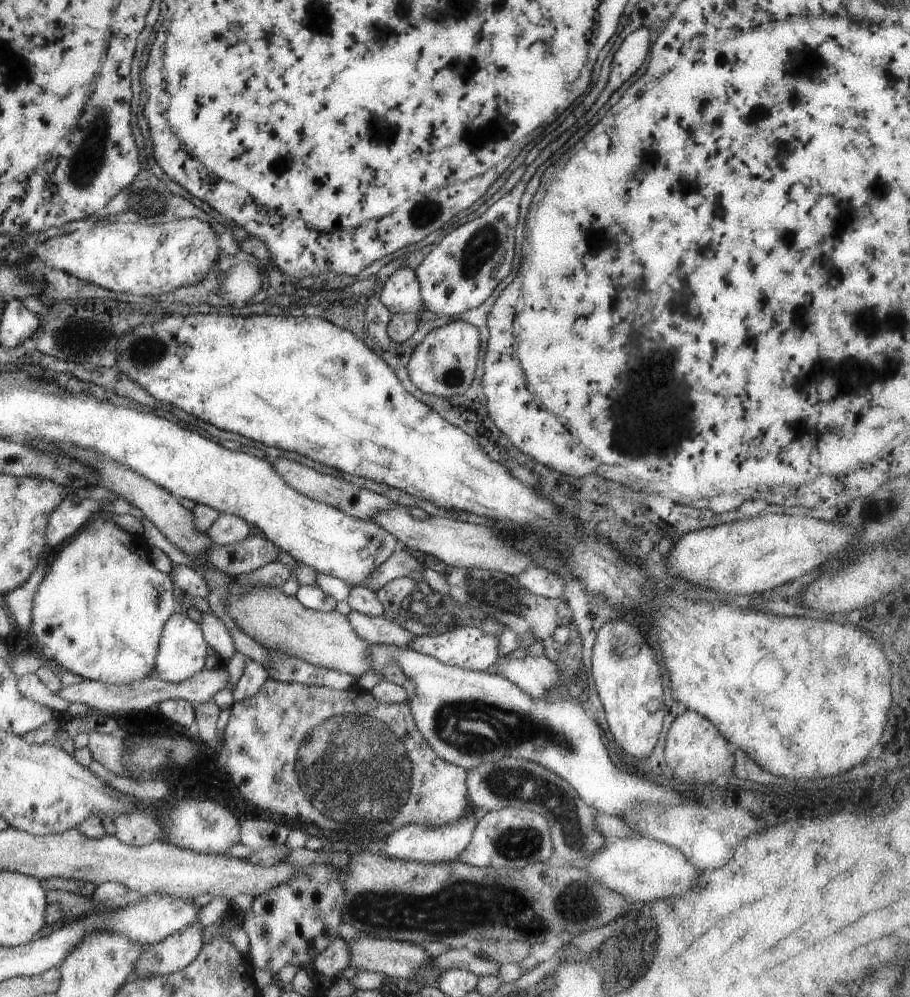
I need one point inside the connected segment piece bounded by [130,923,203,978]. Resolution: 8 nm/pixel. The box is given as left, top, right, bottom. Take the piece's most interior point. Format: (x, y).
(176, 950)

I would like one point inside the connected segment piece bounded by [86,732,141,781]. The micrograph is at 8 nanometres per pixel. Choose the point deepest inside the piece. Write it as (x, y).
(106, 749)

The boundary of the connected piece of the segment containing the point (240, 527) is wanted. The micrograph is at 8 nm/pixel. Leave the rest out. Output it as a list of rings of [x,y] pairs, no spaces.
[[[219,513],[218,518],[211,523],[205,533],[213,543],[228,545],[242,541],[250,534],[251,528],[239,517]]]

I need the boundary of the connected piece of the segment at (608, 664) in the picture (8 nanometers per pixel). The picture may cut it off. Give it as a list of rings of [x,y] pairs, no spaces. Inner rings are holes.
[[[609,620],[599,628],[591,656],[591,674],[608,729],[615,744],[637,759],[645,758],[653,750],[665,712],[661,670],[653,654],[654,647],[637,628],[619,620]]]

